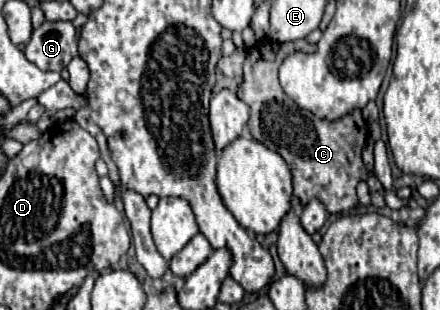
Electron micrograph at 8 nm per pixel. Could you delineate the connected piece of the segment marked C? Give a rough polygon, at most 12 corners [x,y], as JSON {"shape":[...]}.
{"shape":[[306,40],[256,44],[238,98],[252,138],[280,154],[304,206],[356,208],[368,180],[360,112],[302,110],[278,68]]}

